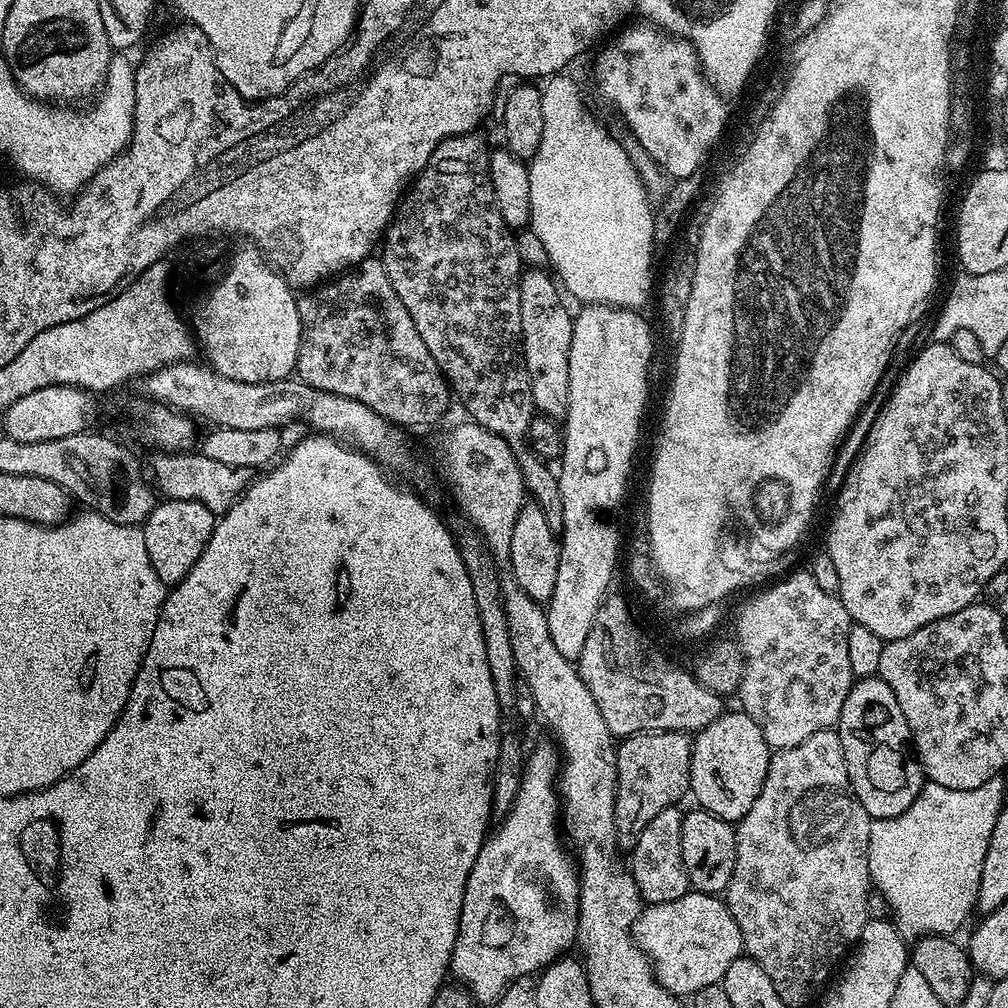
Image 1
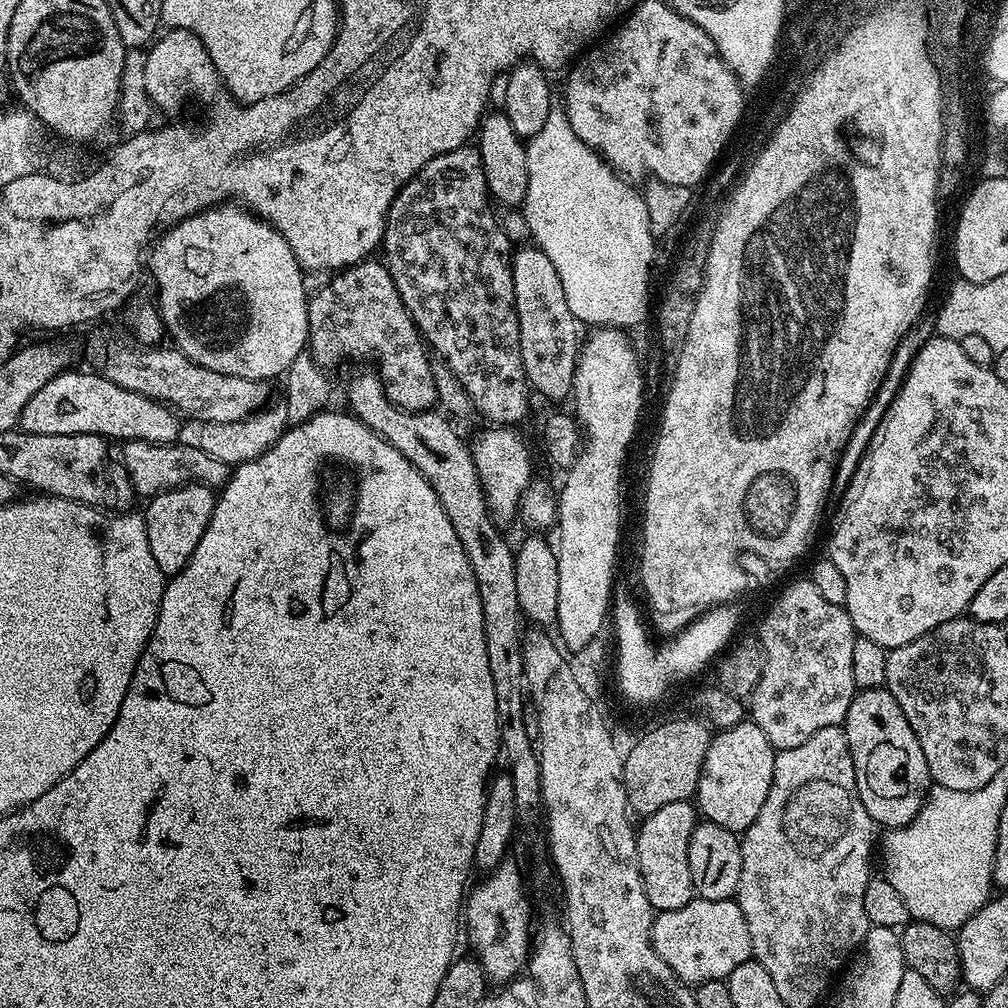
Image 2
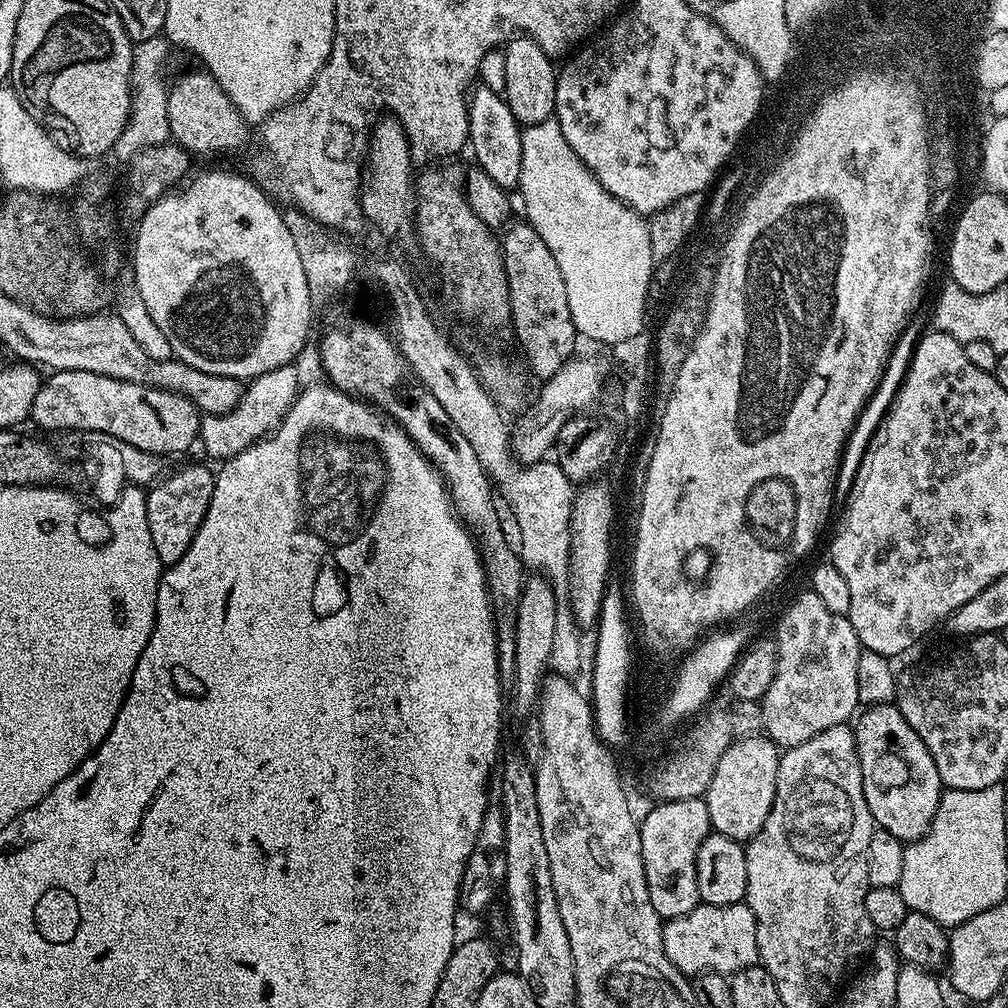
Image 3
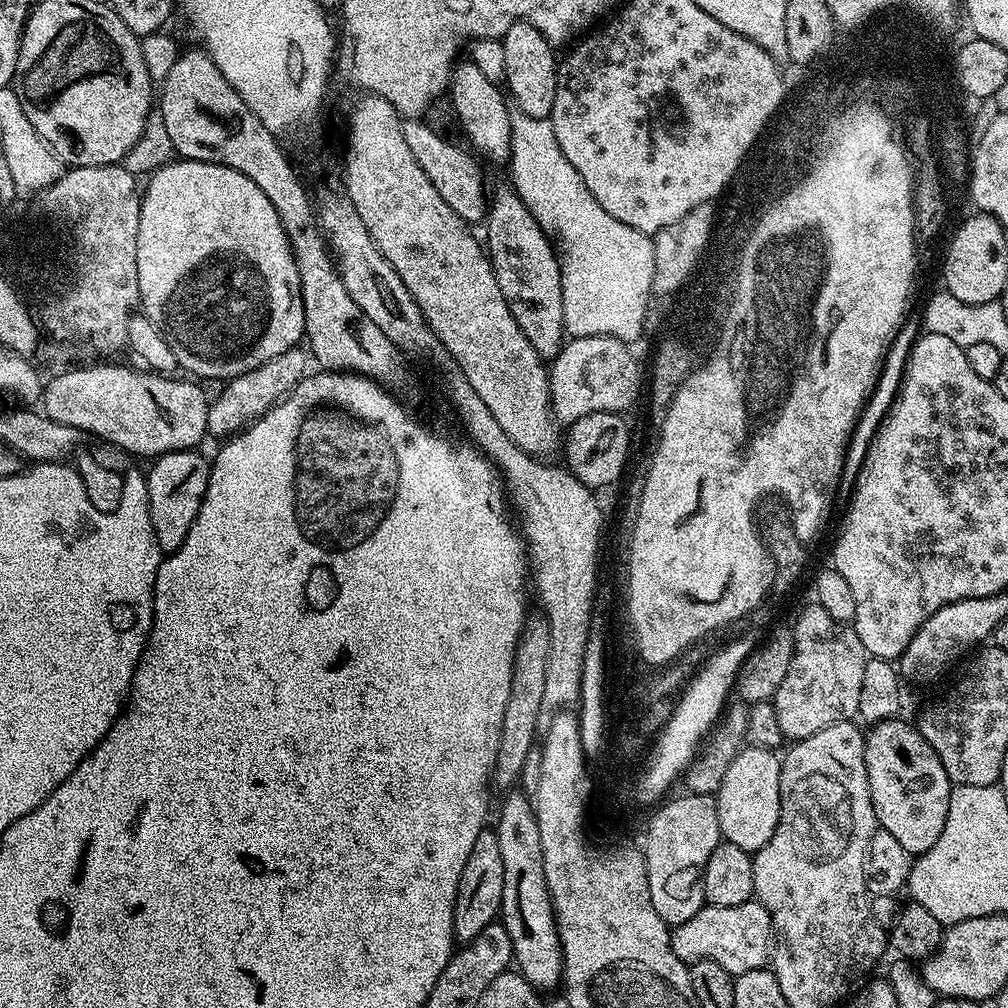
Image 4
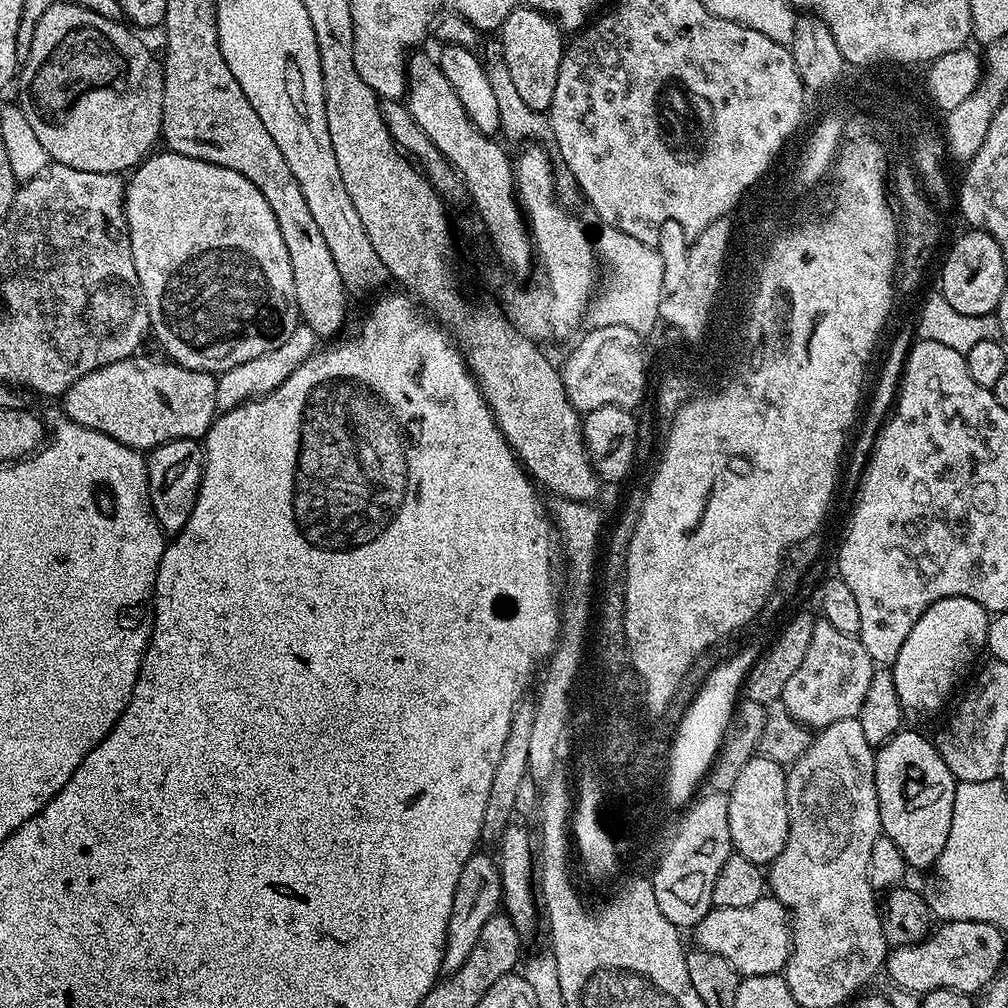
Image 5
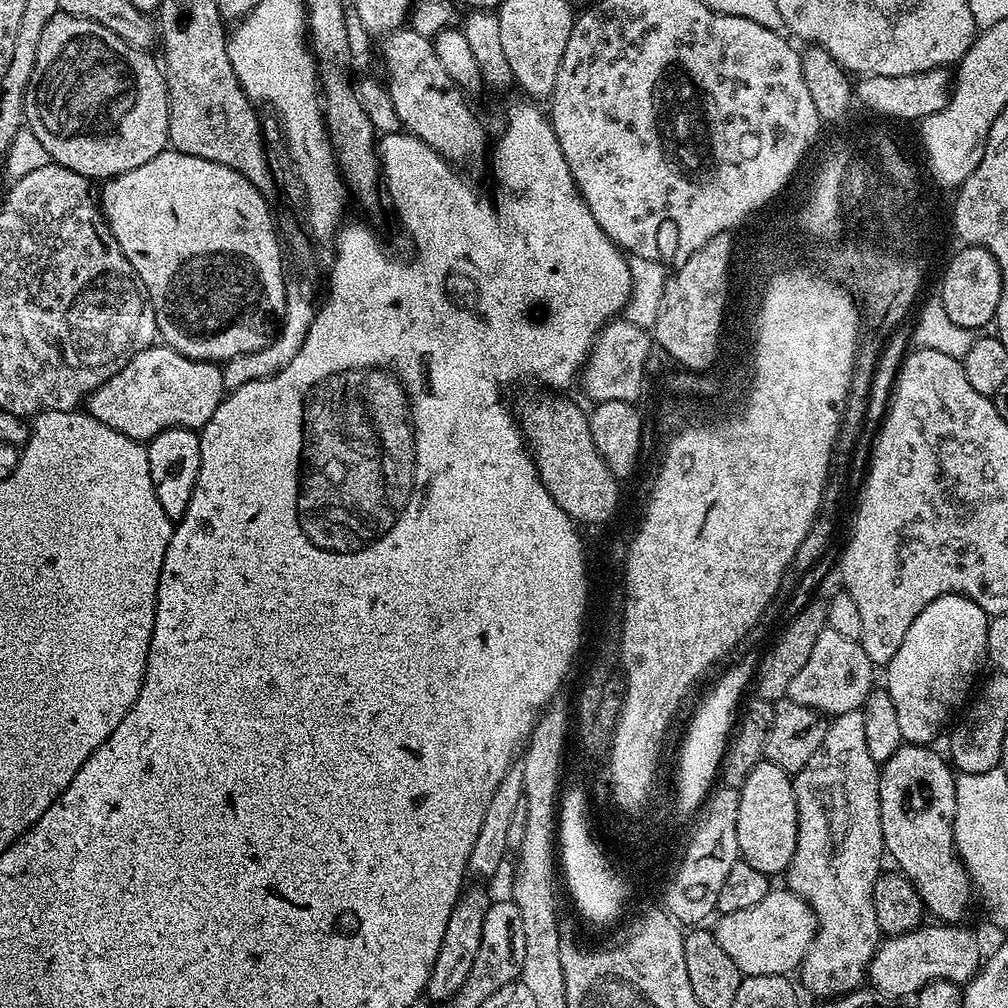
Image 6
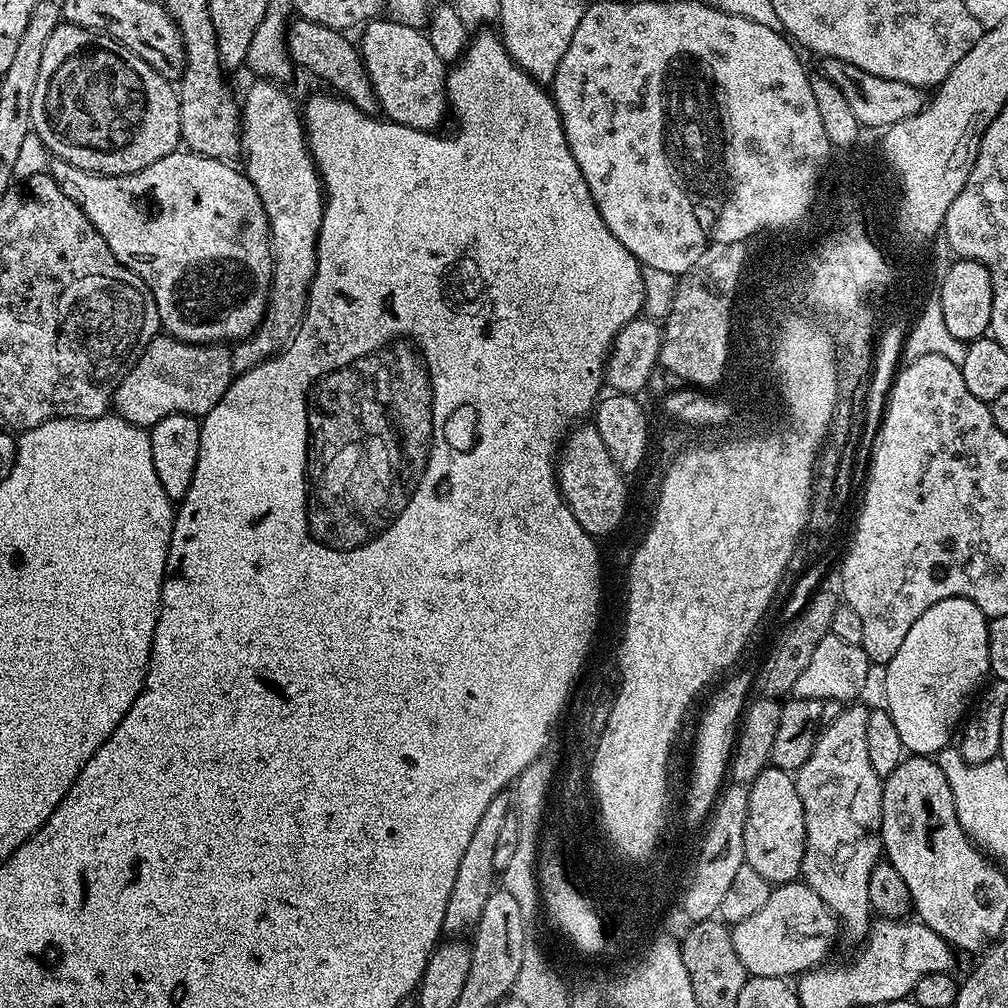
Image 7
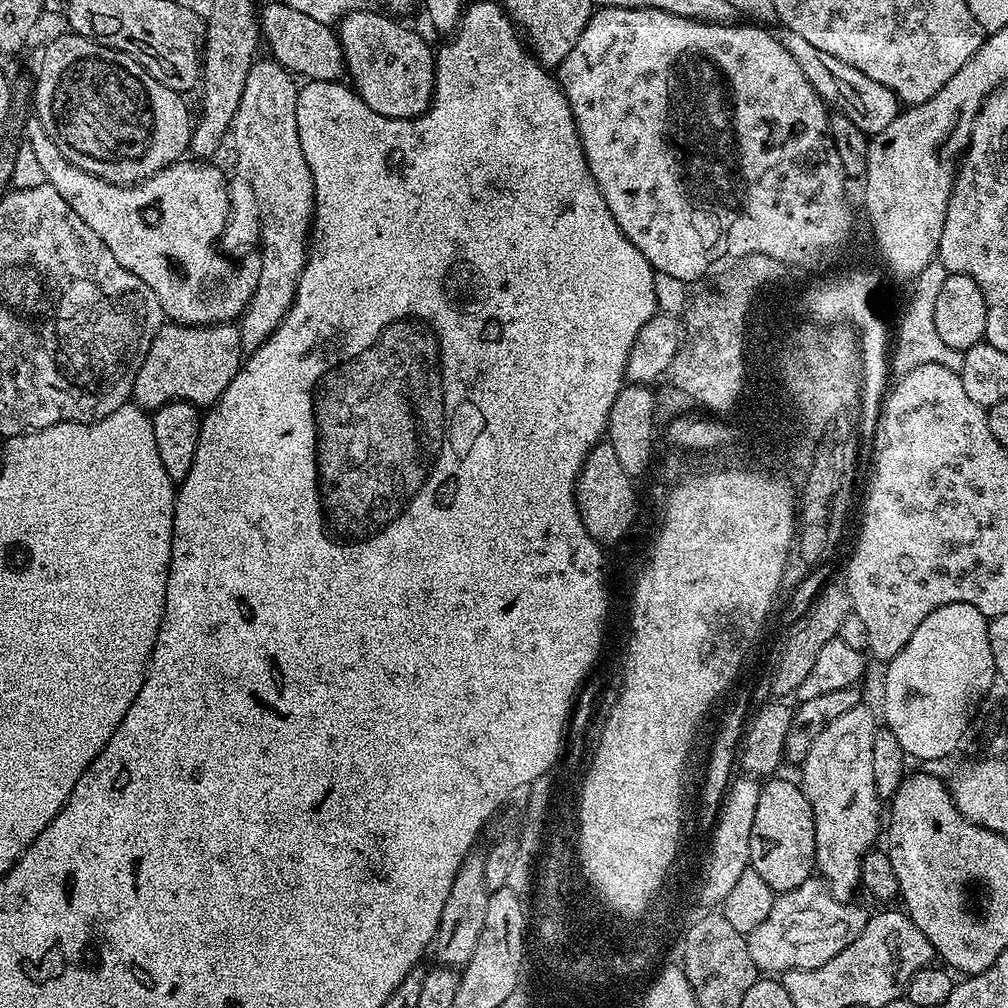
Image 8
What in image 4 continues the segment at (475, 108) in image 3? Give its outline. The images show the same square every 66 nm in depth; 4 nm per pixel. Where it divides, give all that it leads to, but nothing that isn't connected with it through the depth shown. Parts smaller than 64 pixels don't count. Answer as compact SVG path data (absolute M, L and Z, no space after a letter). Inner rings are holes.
M471 62L457 63L452 69L450 97L452 108L468 135L468 140L492 164L507 165L512 158L510 150L510 104L501 85L491 75L482 74Z

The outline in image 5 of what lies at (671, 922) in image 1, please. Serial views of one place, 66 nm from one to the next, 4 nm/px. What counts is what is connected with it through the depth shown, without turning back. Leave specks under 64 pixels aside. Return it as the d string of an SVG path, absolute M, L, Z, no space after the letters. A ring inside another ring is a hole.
M766 894L750 906L711 908L694 929L695 943L710 954L722 954L741 977L777 974L788 960L792 933L788 909L775 896Z

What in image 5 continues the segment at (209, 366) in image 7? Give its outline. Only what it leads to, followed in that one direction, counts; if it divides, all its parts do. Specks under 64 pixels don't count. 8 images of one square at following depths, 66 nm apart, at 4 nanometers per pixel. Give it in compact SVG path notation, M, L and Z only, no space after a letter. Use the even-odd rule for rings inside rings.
M137 354L78 378L63 394L63 415L141 454L166 442L200 440L207 436L218 415L216 376L183 368L167 358L160 360Z

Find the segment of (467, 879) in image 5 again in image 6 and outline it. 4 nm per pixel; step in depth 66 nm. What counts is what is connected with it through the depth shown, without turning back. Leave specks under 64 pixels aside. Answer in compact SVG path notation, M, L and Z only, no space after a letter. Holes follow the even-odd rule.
M468 886L461 891L454 910L450 910L450 922L446 922L446 934L442 934L442 946L438 946L438 958L434 958L434 966L430 970L427 999L433 1002L449 1000L462 988L466 978L470 978L474 958L478 958L478 946L482 946L482 922L486 922L486 910L493 902L493 897L488 897L484 888Z

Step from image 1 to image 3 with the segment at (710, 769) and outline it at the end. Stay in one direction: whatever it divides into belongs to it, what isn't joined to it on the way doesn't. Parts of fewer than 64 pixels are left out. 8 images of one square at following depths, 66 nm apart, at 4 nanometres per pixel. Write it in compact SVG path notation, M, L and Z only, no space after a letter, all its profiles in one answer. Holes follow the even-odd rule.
M767 735L740 736L718 758L718 770L702 798L710 814L712 831L720 832L726 838L747 842L762 830L770 806L774 806L774 786L778 778L781 749Z

